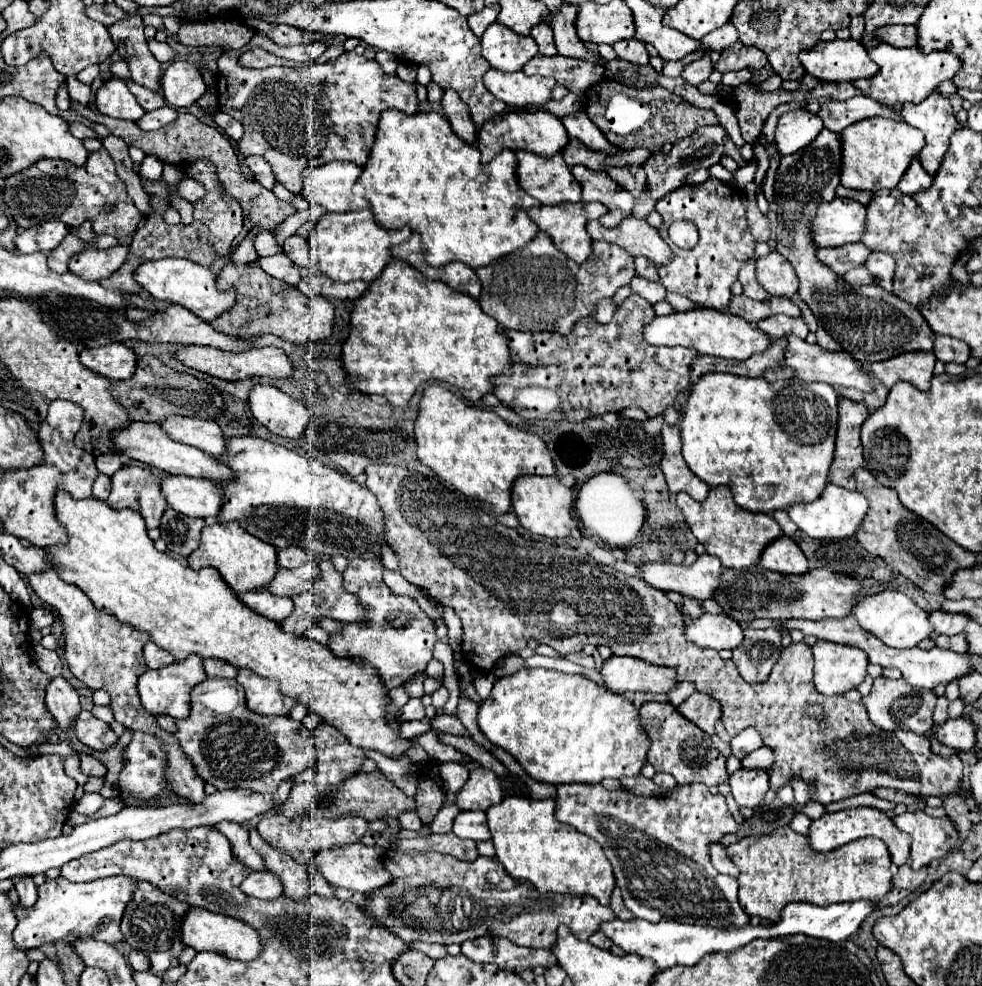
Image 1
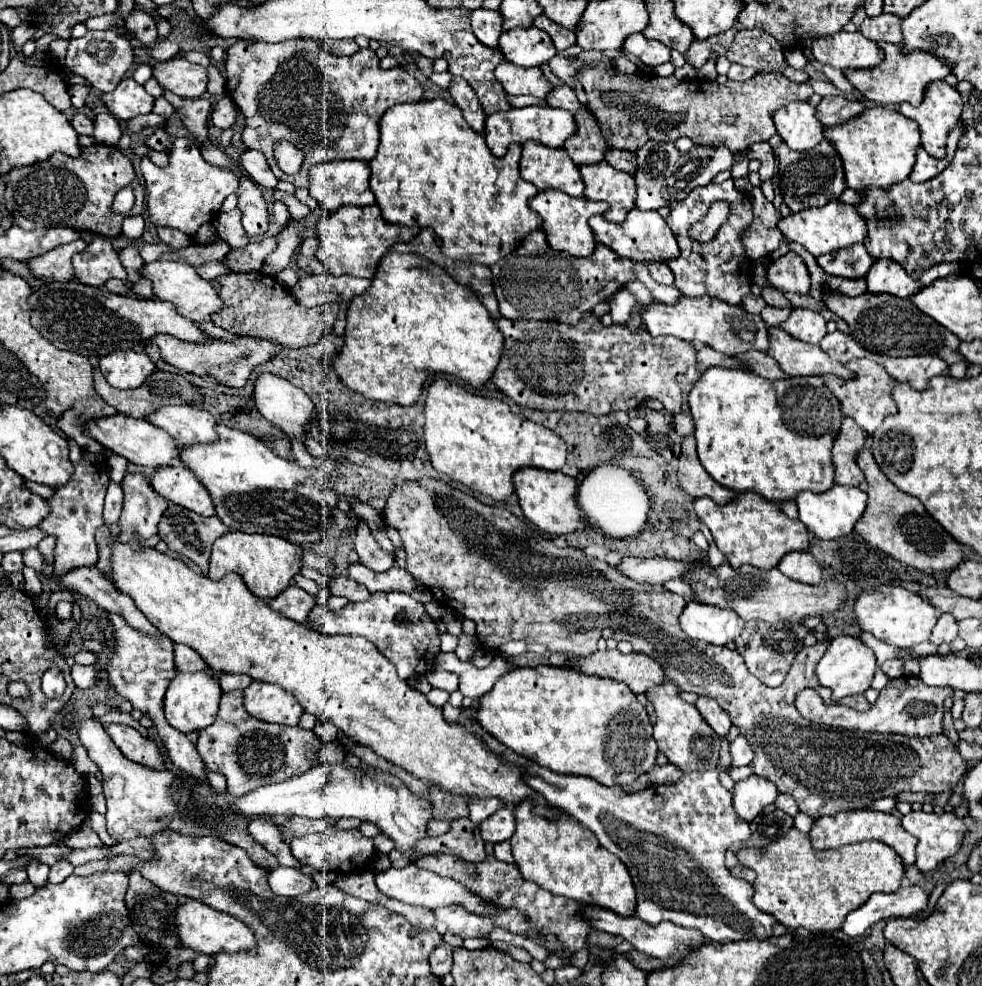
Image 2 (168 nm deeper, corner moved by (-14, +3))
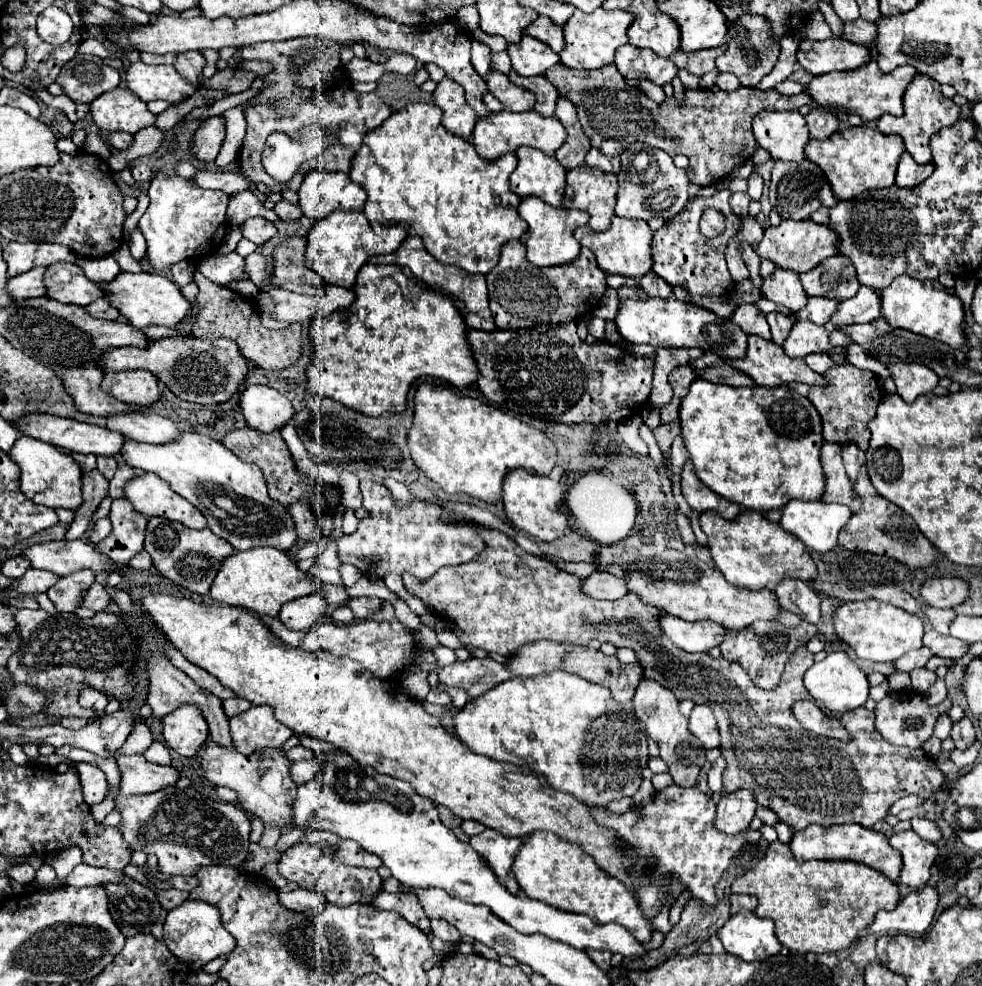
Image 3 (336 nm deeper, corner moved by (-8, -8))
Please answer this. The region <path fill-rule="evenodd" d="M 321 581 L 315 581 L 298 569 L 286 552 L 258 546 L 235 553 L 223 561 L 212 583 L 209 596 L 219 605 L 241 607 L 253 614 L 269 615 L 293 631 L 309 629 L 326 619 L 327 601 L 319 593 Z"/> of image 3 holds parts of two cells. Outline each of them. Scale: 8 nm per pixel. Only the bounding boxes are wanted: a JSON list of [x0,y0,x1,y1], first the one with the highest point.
[[209,546,321,618],[277,592,327,631]]

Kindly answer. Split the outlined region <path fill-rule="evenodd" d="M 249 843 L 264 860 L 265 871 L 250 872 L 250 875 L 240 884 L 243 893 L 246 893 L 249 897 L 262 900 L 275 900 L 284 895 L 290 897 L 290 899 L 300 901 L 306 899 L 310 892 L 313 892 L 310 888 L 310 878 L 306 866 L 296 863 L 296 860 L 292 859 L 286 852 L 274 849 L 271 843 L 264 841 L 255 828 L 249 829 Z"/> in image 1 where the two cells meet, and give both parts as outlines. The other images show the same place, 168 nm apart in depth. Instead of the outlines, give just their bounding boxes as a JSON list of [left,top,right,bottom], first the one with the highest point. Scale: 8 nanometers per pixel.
[[249,828,313,901],[240,870,284,900]]

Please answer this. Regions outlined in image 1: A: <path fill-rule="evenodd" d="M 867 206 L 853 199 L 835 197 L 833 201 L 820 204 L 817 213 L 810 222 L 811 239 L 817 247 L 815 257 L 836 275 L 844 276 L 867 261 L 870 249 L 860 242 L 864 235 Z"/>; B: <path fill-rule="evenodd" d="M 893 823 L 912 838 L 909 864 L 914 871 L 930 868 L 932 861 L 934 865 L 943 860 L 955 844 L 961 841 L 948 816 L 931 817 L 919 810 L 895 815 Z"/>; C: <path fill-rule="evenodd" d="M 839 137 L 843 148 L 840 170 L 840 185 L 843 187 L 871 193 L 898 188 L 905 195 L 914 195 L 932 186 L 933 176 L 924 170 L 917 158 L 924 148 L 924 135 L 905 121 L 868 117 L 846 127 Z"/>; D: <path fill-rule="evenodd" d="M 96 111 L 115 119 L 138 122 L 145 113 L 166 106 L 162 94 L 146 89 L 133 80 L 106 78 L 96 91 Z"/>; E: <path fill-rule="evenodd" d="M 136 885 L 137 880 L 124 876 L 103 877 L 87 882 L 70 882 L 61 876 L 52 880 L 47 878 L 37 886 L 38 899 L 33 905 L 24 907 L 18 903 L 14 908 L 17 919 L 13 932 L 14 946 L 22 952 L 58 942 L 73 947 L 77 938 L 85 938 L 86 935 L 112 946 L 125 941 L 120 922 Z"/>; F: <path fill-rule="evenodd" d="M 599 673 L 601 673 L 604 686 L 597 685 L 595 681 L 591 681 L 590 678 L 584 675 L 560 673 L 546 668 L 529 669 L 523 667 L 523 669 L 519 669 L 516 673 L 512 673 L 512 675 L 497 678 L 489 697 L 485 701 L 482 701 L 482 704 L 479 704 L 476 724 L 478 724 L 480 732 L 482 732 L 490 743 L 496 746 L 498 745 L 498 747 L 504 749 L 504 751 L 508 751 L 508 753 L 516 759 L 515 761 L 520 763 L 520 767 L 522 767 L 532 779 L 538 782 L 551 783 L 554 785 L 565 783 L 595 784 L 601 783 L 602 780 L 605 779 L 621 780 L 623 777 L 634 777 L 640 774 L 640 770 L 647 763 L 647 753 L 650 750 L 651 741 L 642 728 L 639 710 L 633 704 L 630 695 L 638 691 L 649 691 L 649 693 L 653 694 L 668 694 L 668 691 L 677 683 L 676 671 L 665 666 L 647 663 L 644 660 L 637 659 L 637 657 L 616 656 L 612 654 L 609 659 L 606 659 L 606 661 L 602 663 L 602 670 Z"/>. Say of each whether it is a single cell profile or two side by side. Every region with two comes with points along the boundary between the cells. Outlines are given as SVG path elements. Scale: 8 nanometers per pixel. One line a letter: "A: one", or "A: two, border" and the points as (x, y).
A: two, border (859, 242), (838, 246), (817, 248)
B: one
C: two, border (916, 158), (905, 169), (897, 182), (897, 187)
D: two, border (127, 81), (126, 84), (135, 100), (147, 111)
E: one
F: two, border (604, 686), (614, 692), (629, 696)

